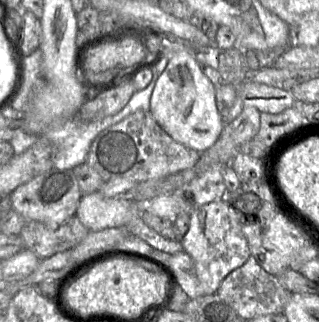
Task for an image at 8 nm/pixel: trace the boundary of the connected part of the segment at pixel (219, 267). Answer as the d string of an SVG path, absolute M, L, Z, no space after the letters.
M225 199L195 208L190 214L189 229L181 242L183 250L194 262L197 277L202 285L202 294L217 293L224 278L241 267L251 256L240 218Z

